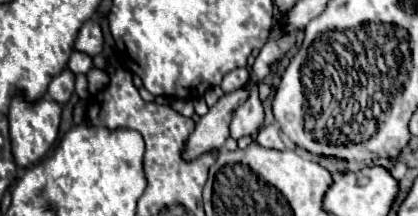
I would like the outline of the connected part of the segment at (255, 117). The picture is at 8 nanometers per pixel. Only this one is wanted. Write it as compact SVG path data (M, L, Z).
M253 85L248 97L248 101L244 105L240 105L234 115L232 115L232 123L230 123L230 137L232 139L240 139L244 135L256 135L258 127L264 121L264 111L262 111L262 103L258 99L258 86Z

